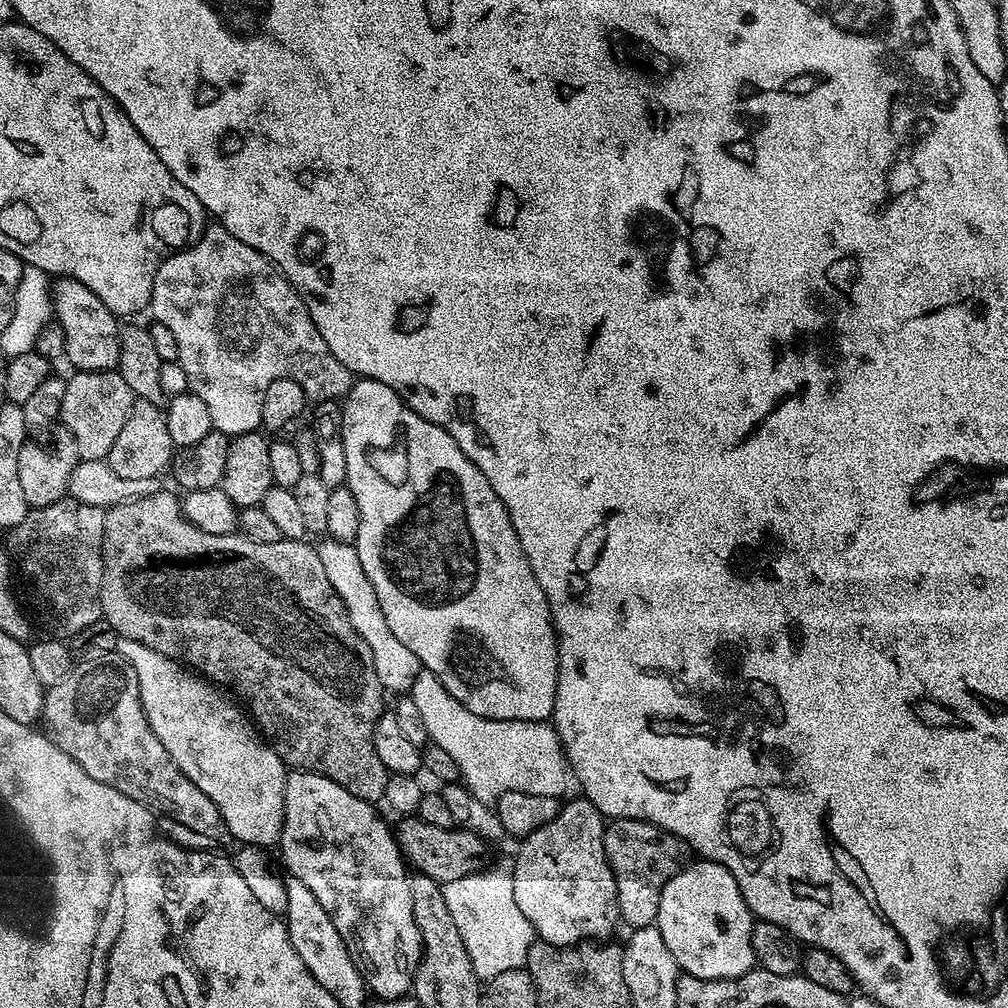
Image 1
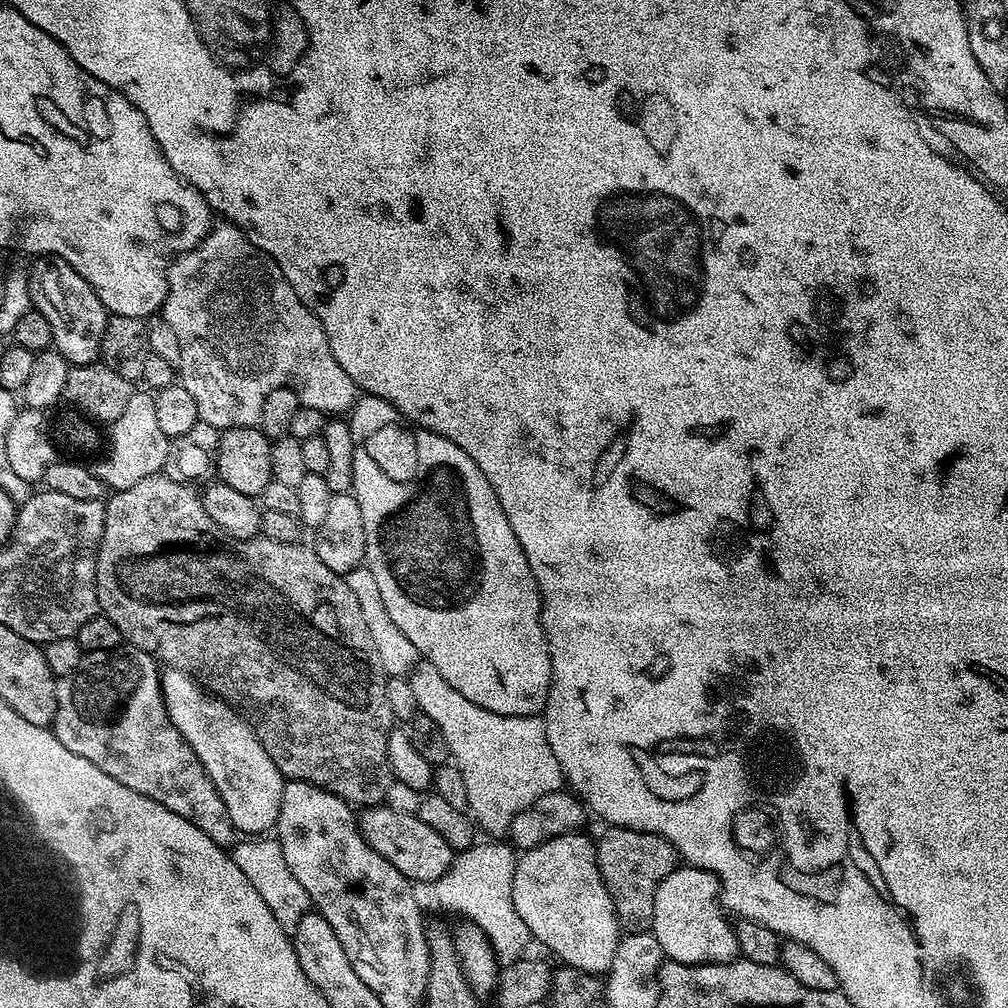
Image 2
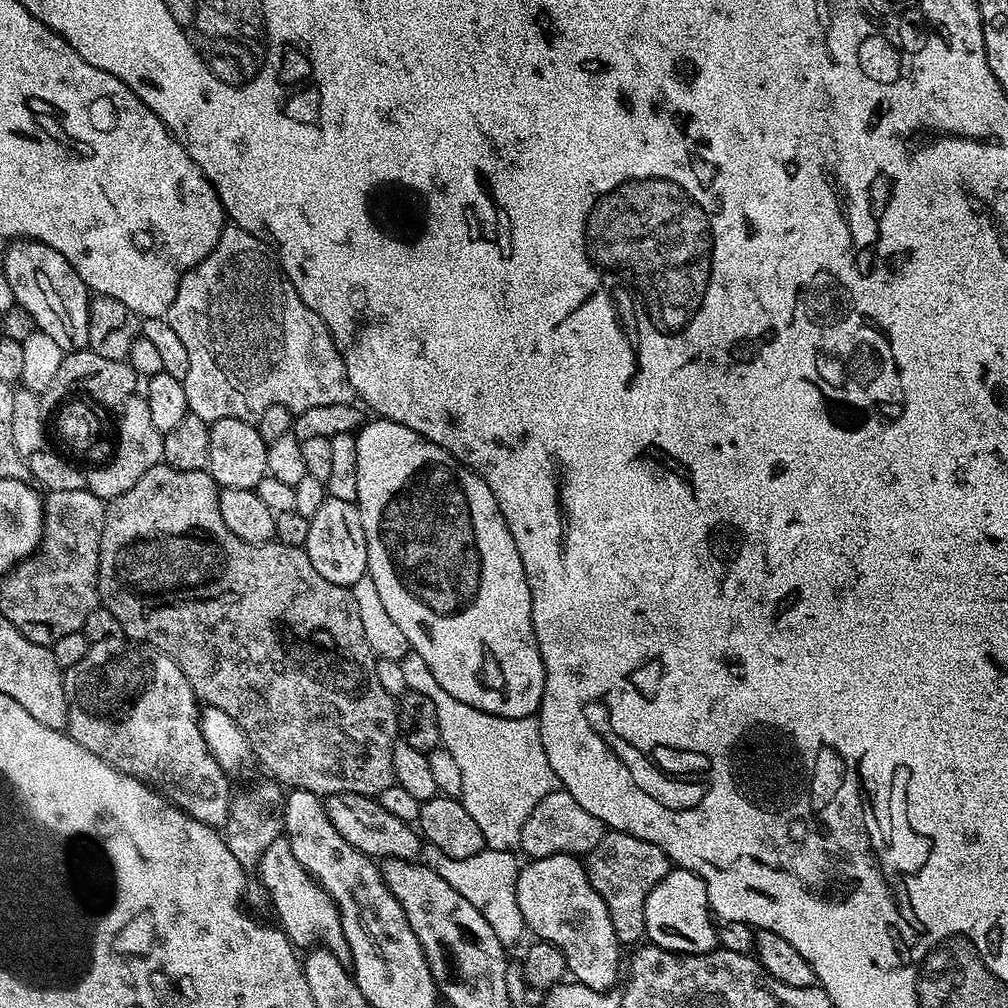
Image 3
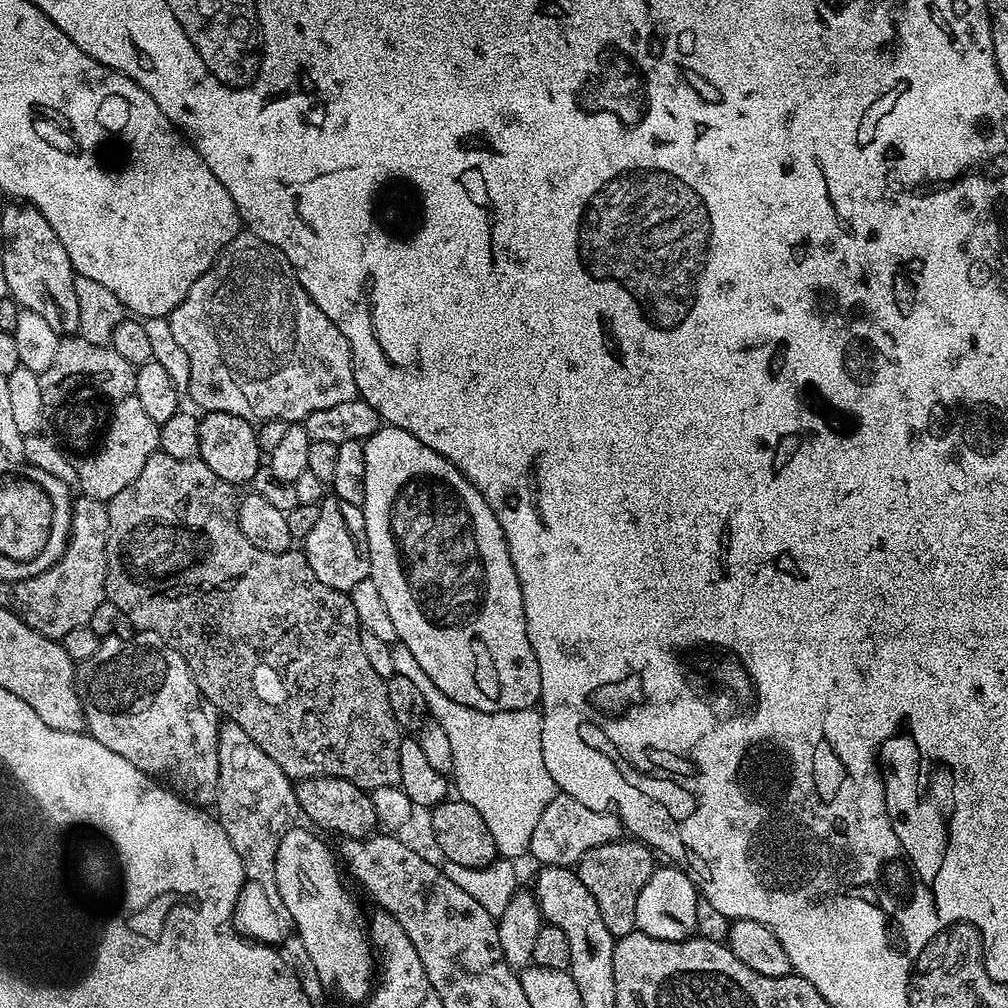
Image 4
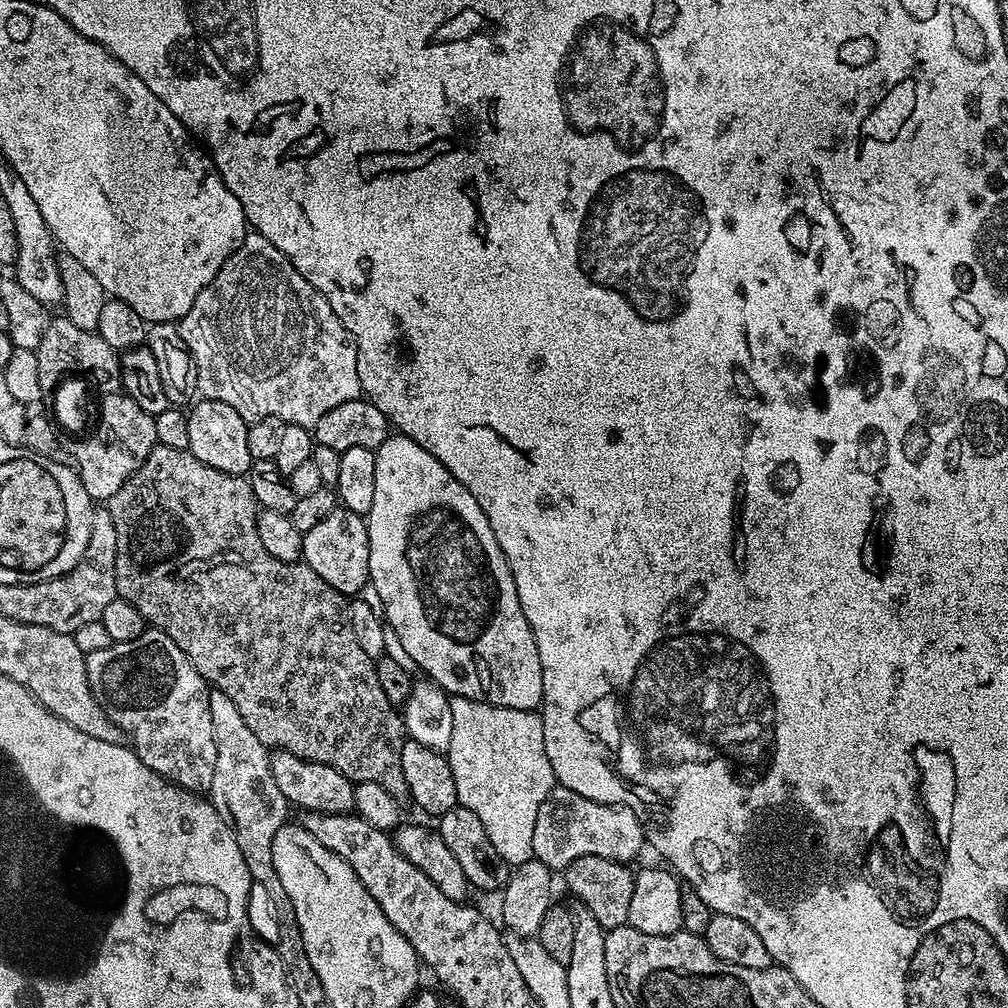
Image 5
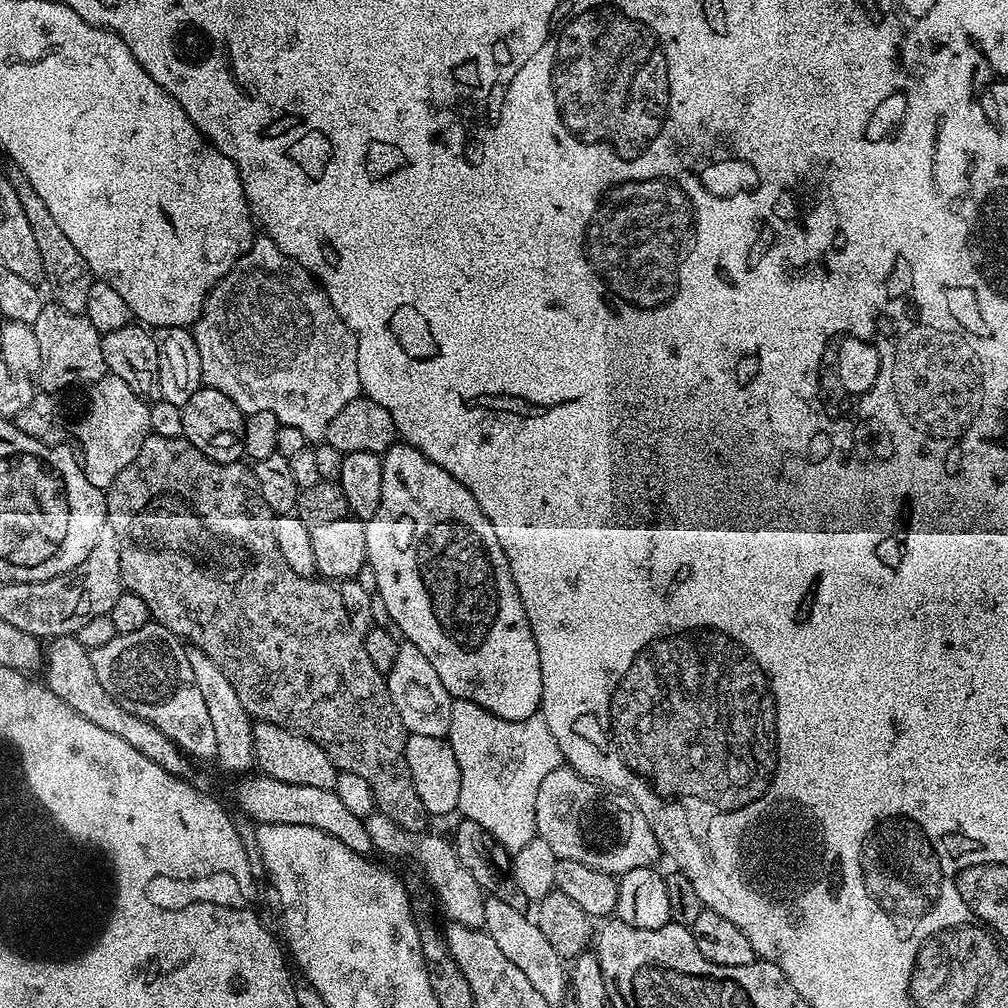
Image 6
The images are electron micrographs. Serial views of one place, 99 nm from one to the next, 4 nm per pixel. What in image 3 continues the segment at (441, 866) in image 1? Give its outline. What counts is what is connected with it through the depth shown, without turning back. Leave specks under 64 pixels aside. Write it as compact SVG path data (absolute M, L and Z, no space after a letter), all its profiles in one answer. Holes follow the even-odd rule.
M347 792L327 797L326 807L334 830L338 830L338 834L342 834L342 838L346 838L346 842L362 854L393 860L416 860L421 855L422 837L419 831L413 825L402 822L402 818L394 818L394 814L390 814L377 797Z

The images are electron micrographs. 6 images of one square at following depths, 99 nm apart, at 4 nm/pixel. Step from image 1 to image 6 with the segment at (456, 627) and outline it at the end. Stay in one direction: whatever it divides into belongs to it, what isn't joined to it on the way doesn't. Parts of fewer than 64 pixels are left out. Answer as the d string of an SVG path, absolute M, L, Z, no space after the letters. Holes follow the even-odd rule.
M403 442L392 444L382 456L382 502L378 506L378 514L374 514L374 518L366 521L366 550L368 551L367 563L374 568L377 578L376 594L381 595L383 601L386 602L386 610L390 614L395 631L405 641L416 644L418 650L422 650L422 654L426 654L430 666L434 666L438 678L442 678L442 686L446 686L446 690L452 697L474 702L490 710L498 718L507 720L525 720L537 715L542 698L542 670L538 662L538 646L534 642L534 634L530 630L530 622L526 618L522 598L514 586L508 559L502 546L498 546L498 534L494 534L494 526L490 526L474 494L470 494L470 490L466 490L462 482L446 474L442 466L430 462L426 454L422 454L416 448L411 448L409 444Z

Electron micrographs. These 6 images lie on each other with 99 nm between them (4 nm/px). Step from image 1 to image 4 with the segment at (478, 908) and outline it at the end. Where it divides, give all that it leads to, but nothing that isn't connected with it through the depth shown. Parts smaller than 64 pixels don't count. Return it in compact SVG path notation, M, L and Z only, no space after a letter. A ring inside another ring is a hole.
M414 806L410 810L410 819L402 826L398 826L395 833L398 842L402 842L402 846L407 846L409 850L414 850L414 854L426 858L426 862L437 866L442 865L446 878L450 878L450 882L454 882L454 886L466 890L466 894L470 894L470 898L474 898L474 902L478 902L478 906L482 906L482 910L489 912L493 918L500 917L506 910L506 906L510 906L510 898L514 898L514 894L518 890L516 872L512 869L515 868L513 861L498 858L485 868L471 868L470 866L458 866L458 862L445 860L442 850L438 846L438 838L434 838L431 823L420 824L420 820L427 821L429 816L429 809Z

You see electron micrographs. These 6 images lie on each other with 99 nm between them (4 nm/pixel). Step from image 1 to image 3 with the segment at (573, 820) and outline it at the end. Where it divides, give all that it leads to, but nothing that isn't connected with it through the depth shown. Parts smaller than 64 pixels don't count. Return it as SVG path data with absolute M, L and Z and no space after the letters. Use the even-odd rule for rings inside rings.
M555 853L550 857L529 859L520 869L516 889L518 910L522 910L525 929L531 935L533 932L536 935L533 937L537 941L553 944L562 950L568 972L576 975L573 976L575 983L595 992L613 991L622 976L622 960L620 964L622 945L620 939L614 934L614 925L610 923L610 910L606 910L606 902L602 902L602 894L598 894L598 890L590 886L585 861L579 855L570 853Z

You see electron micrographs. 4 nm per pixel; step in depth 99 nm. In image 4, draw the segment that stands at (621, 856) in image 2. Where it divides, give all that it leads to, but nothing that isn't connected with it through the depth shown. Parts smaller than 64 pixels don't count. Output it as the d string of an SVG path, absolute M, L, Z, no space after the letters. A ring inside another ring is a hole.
M621 838L606 846L594 846L594 850L586 850L580 861L574 866L576 877L590 890L594 903L602 913L602 922L606 922L606 930L614 938L619 938L637 931L636 911L638 910L638 894L642 894L642 886L650 878L654 870L652 864L653 849L635 838Z

